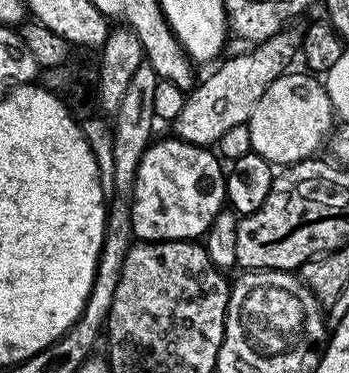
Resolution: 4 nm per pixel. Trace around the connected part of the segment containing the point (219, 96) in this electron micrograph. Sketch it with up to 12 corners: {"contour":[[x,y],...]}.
{"contour":[[295,35],[251,45],[186,94],[173,137],[213,147],[249,123],[296,58]]}

